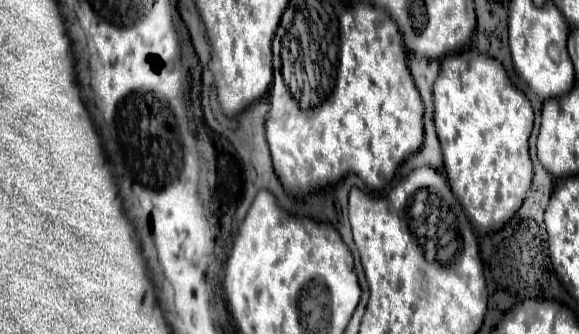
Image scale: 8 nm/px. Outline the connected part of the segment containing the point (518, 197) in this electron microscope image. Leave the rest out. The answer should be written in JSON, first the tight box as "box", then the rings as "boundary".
{"box":[433,50,531,232],"boundary":[[[471,50],[441,60],[433,96],[435,128],[451,192],[459,204],[463,202],[463,212],[477,230],[499,232],[519,212],[531,188],[531,102],[509,82],[501,62]]]}

